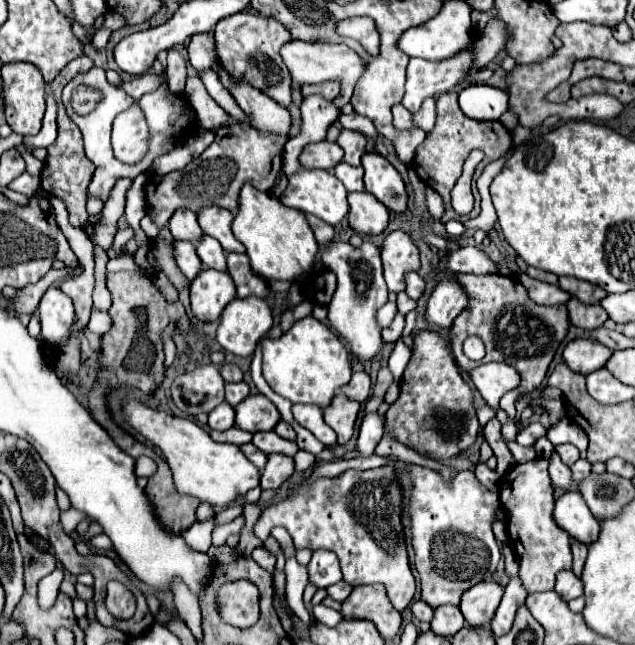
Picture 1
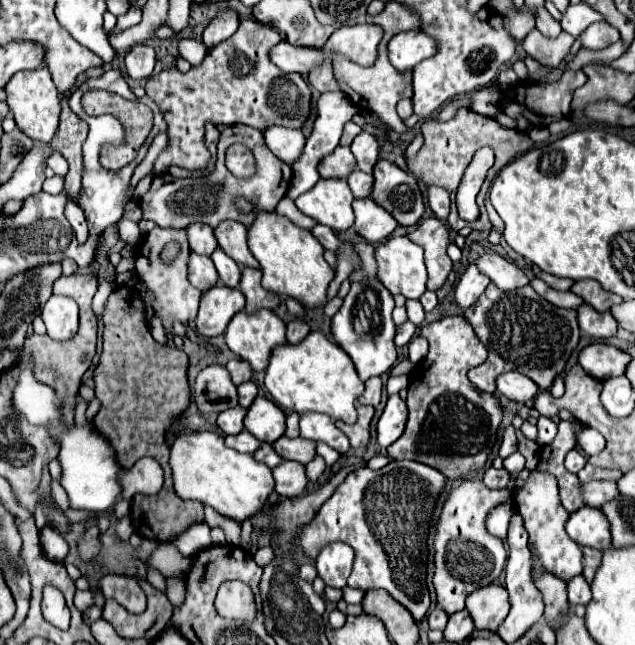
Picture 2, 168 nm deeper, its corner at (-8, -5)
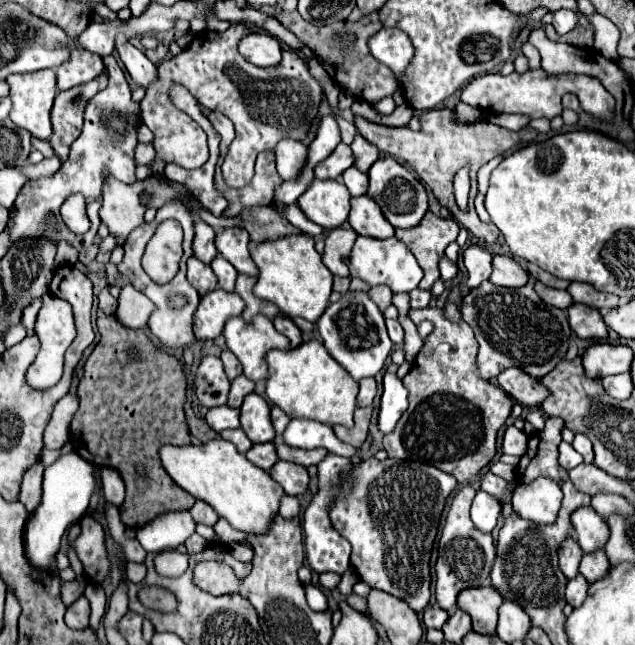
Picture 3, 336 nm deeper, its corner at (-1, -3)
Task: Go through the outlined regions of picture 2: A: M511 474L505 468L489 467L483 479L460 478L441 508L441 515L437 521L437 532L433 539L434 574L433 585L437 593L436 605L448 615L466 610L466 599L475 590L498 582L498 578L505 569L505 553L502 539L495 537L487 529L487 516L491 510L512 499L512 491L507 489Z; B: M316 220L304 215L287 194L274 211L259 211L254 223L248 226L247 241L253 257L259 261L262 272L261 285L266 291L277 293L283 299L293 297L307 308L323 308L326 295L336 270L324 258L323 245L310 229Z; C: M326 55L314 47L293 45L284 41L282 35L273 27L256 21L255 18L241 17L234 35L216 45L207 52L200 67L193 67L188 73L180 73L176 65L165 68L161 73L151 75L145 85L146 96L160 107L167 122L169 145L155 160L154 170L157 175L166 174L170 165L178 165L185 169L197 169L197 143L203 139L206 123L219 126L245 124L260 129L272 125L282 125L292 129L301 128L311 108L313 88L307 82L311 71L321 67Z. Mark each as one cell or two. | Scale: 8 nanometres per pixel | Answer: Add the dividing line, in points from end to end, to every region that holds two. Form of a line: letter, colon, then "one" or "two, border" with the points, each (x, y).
A: two, border (482, 479), (489, 488), (505, 488)
B: two, border (274, 211), (283, 214), (298, 226), (309, 230)
C: two, border (283, 39), (270, 49), (269, 58), (286, 72), (300, 73), (306, 79)

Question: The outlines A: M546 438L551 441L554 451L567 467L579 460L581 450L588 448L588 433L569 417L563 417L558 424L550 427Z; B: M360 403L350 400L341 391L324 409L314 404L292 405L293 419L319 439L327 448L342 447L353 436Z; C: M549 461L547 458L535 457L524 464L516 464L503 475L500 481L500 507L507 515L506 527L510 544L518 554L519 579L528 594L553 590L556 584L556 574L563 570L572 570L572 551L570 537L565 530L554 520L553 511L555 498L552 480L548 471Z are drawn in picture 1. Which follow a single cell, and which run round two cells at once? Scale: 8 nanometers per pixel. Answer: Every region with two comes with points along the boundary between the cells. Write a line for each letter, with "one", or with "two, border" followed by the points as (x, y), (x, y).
A: two, border (554, 447), (559, 443), (567, 442), (574, 445), (579, 451)
B: two, border (322, 409), (323, 419), (336, 434), (338, 445)
C: one

